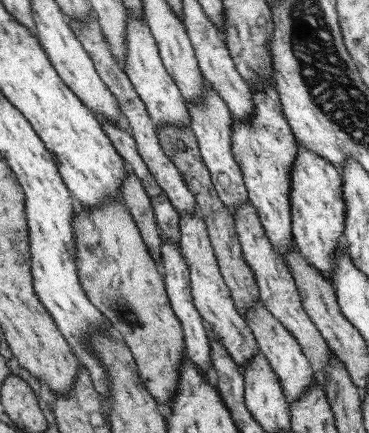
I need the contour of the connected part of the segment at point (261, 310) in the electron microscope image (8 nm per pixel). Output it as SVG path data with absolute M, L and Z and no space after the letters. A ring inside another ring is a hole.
M259 299L243 317L246 317L244 320L253 333L257 349L264 354L272 371L278 376L280 389L282 389L282 395L284 395L286 403L290 405L290 403L298 401L298 397L308 389L311 382L312 368L295 337L292 337L292 334L284 329L284 326L266 309L266 306Z

